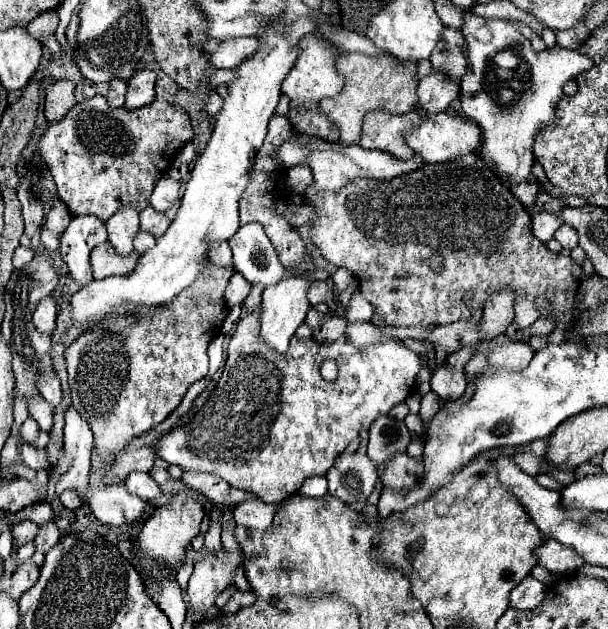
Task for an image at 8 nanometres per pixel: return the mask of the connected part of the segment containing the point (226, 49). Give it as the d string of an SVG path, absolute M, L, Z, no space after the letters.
M236 37L228 41L220 41L220 45L210 51L208 61L216 69L234 69L240 61L250 57L260 47L256 37Z

